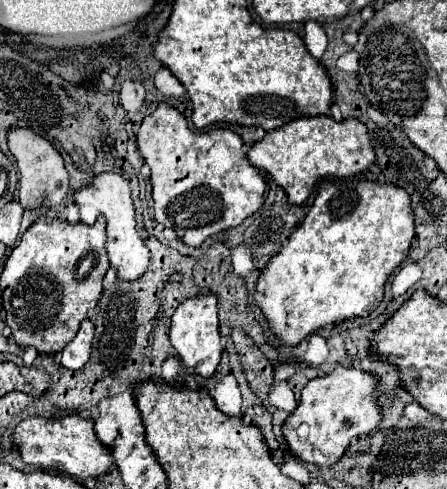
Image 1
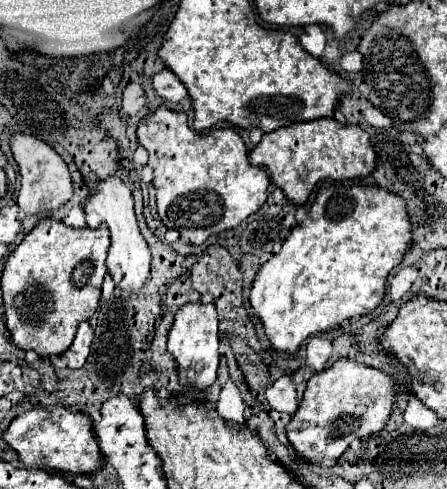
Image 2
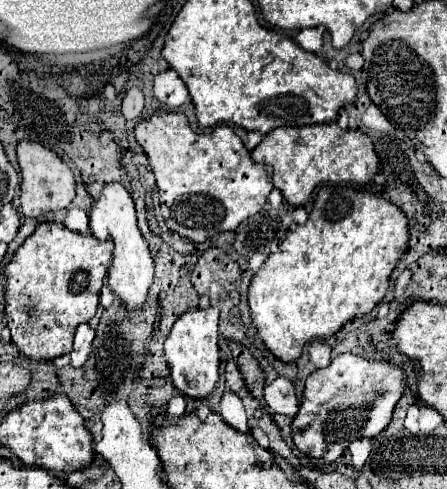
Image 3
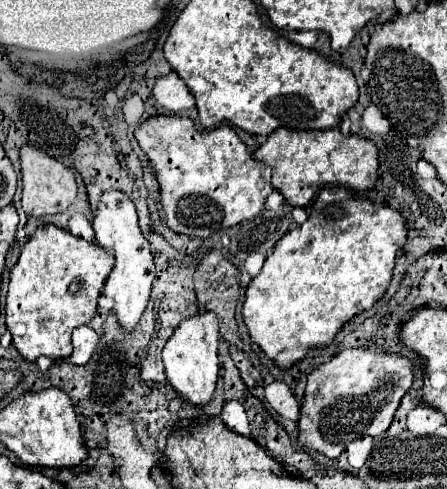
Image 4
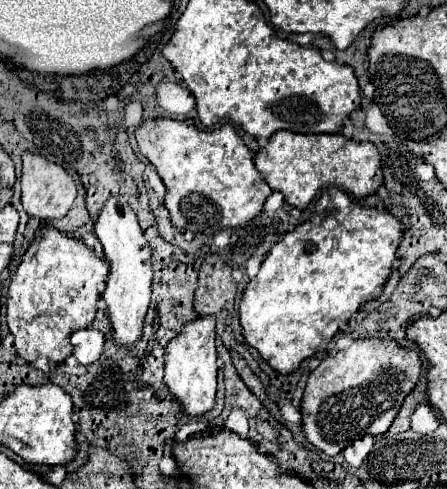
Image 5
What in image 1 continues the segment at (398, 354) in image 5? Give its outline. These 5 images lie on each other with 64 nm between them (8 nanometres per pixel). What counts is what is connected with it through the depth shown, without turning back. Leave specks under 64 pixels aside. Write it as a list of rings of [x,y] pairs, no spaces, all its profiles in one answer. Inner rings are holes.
[[[336,366],[328,376],[310,380],[300,396],[296,410],[286,418],[282,436],[290,452],[308,464],[332,466],[342,458],[352,438],[370,434],[382,420],[378,408],[378,380],[356,368]]]

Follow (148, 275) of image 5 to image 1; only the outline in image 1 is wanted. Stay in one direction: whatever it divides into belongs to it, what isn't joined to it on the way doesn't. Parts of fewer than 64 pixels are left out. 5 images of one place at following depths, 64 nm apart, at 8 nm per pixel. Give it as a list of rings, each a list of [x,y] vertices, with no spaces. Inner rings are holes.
[[[102,172],[92,178],[88,186],[74,192],[74,204],[80,210],[80,218],[84,224],[94,224],[98,214],[104,214],[106,218],[106,250],[110,256],[110,266],[116,268],[118,278],[122,280],[138,280],[146,268],[150,250],[144,246],[142,238],[136,232],[136,220],[134,220],[134,206],[130,198],[130,186],[118,172]]]

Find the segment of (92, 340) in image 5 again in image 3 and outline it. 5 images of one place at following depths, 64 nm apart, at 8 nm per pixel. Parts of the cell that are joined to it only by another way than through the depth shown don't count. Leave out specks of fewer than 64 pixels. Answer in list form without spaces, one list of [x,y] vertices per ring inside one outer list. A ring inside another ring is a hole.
[[[80,324],[76,328],[74,348],[70,352],[70,366],[80,368],[86,362],[90,350],[92,350],[92,340],[94,340],[94,330],[88,324]]]

